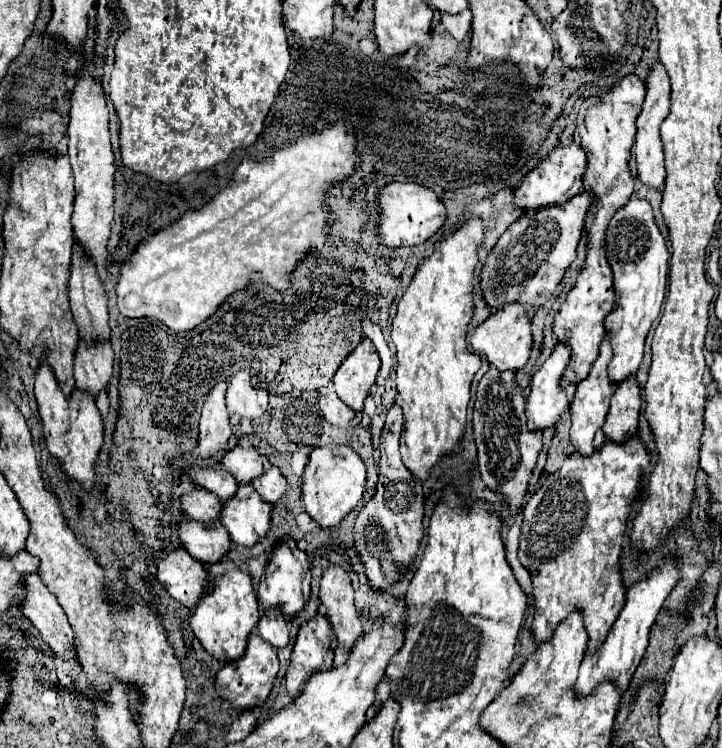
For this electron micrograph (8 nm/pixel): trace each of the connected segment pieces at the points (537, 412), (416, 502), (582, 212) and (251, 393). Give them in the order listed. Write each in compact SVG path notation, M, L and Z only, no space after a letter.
M559 342L543 366L533 374L527 396L527 420L531 430L545 430L553 426L569 406L569 398L561 386L569 362L571 348Z
M393 404L387 412L387 420L381 434L381 462L379 482L375 496L365 504L357 516L353 538L361 560L365 562L365 574L371 588L389 588L405 568L415 560L419 542L423 538L423 488L421 480L403 464L399 454L399 436L403 430L403 410Z
M583 190L563 204L527 210L501 234L481 270L483 296L493 310L511 302L521 302L525 308L533 308L551 298L565 270L575 260L575 250L585 228L591 200L593 194Z
M241 368L229 382L227 388L227 408L231 416L257 418L267 408L267 390L255 388L251 382L251 370Z

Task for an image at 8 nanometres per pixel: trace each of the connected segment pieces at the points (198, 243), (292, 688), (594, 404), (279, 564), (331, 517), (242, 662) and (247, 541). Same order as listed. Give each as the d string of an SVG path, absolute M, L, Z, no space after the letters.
M333 124L321 134L299 140L295 146L277 150L265 162L243 160L235 170L229 188L221 190L201 210L191 210L169 228L145 238L135 252L125 260L117 282L117 306L127 318L155 316L175 332L191 330L205 318L213 316L217 306L237 290L243 290L253 272L259 272L263 282L277 290L285 290L295 266L311 250L319 252L329 234L327 222L331 210L323 202L323 192L353 172L355 166L355 136L345 124Z
M317 614L301 624L285 674L285 688L291 698L297 698L299 692L303 692L311 674L331 668L335 642L337 640L327 616Z
M605 336L605 340L601 342L599 356L591 366L589 376L577 384L577 392L571 400L571 422L573 422L571 424L571 442L577 446L577 450L581 454L587 454L587 456L595 452L593 438L595 438L595 432L605 424L605 418L607 418L607 412L609 412L609 400L615 392L615 384L609 380L609 374L607 374L607 366L611 362L611 356L613 356L611 336Z
M293 538L281 540L275 546L275 550L267 562L263 578L259 580L259 588L257 588L257 594L261 600L259 612L265 612L267 608L279 608L287 616L299 614L303 610L305 602L309 600L309 582L311 582L311 570L309 570L307 554L303 550L299 550L299 546Z
M331 446L315 448L303 472L303 506L305 512L323 528L337 526L355 506L363 500L365 484L365 464L353 448L345 448L345 456L335 452Z
M251 634L245 654L241 658L225 664L217 672L217 676L215 676L215 690L217 690L217 694L221 698L229 700L239 710L261 706L267 700L267 696L269 696L271 688L273 688L273 680L275 680L277 672L279 672L279 660L277 660L275 648L271 644L267 644L265 640L261 640L261 636Z
M241 484L231 500L223 504L221 524L231 540L241 546L253 546L269 530L271 504L261 500L253 484Z

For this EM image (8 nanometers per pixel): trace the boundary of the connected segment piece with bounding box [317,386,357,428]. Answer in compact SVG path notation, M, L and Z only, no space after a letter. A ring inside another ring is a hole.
M331 386L319 388L317 400L319 400L319 408L321 408L323 416L327 418L327 422L331 422L333 426L339 426L339 428L351 428L351 422L357 416L357 412L347 408L347 404L343 404L339 400L339 396L335 394L335 390Z

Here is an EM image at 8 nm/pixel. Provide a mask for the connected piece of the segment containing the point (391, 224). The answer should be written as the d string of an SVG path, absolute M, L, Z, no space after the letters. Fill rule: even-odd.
M389 182L377 192L377 238L387 248L415 246L431 238L445 222L445 208L435 192L413 182Z

